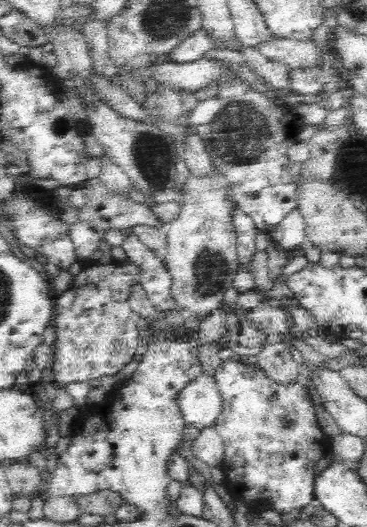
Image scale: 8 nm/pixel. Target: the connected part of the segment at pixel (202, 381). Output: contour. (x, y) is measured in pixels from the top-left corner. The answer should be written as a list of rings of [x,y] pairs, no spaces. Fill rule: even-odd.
[[[203,373],[187,384],[177,395],[177,405],[186,425],[192,425],[196,429],[205,427],[214,428],[215,420],[222,411],[222,395],[218,390],[214,377]]]

